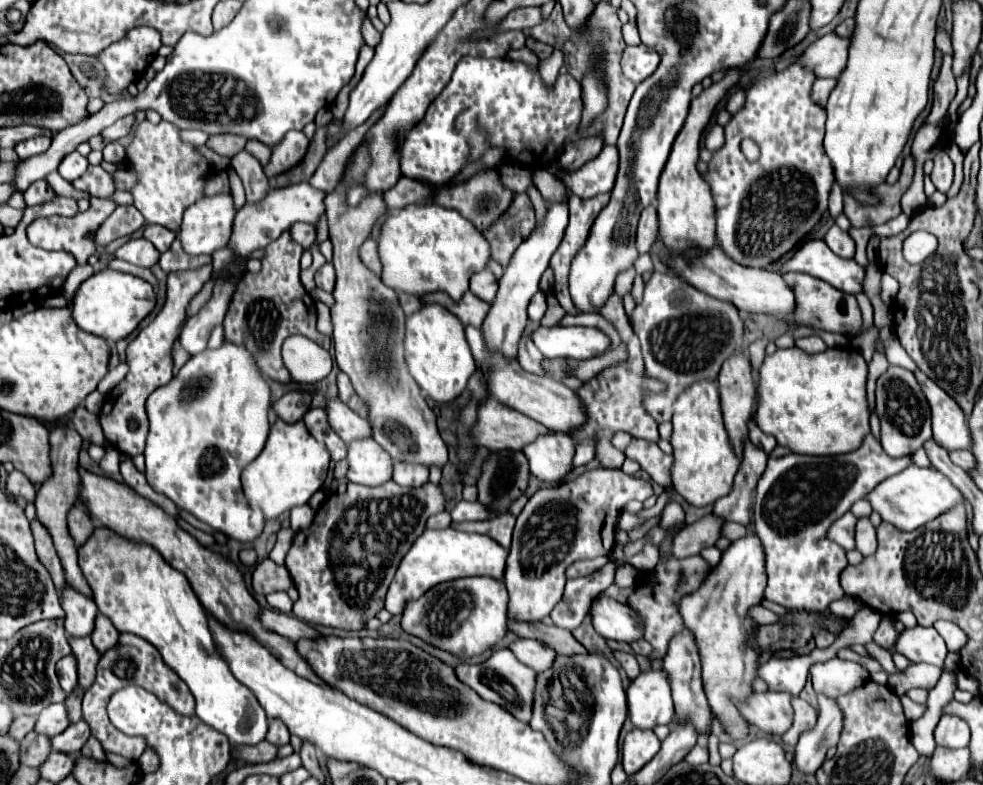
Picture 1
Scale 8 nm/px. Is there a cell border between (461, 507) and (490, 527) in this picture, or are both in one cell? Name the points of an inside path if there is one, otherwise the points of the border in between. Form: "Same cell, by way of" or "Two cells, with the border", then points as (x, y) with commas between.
Two cells, with the border (452, 522), (478, 522), (485, 521), (486, 519), (492, 517)

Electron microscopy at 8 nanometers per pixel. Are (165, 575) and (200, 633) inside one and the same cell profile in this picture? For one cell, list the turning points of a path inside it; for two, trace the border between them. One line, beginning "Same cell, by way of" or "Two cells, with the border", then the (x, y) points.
Same cell, by way of (175, 605)

